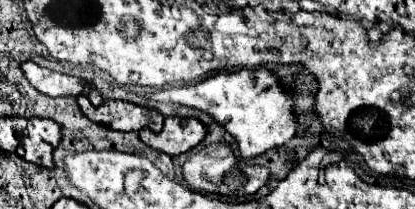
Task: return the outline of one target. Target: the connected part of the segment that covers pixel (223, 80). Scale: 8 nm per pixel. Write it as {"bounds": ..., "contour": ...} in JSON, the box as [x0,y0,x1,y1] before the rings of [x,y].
{"bounds":[147,68,295,158],"contour":[[[265,68],[255,70],[235,70],[221,72],[211,76],[195,86],[179,86],[179,88],[163,88],[153,94],[147,94],[149,100],[179,104],[197,108],[209,114],[217,124],[229,132],[239,146],[243,158],[255,158],[265,154],[271,148],[279,148],[287,144],[295,136],[295,116],[291,108],[291,92],[287,92],[273,72]]]}

